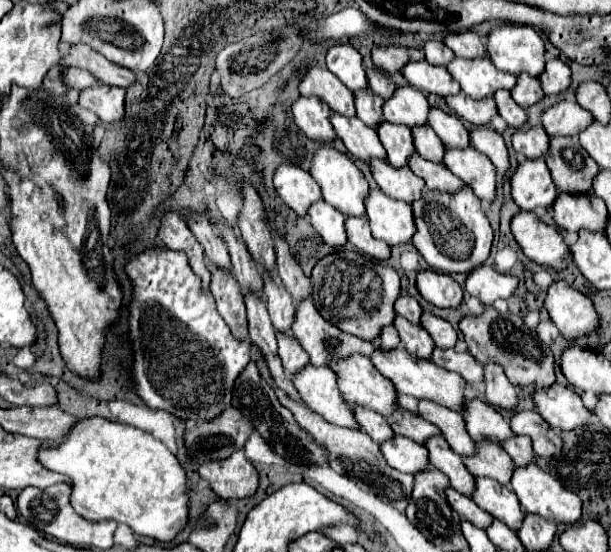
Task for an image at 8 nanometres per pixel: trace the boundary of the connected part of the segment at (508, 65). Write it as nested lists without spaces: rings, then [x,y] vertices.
[[[498,23],[488,31],[486,45],[490,61],[506,73],[518,75],[522,71],[538,77],[542,73],[544,41],[530,25]]]

